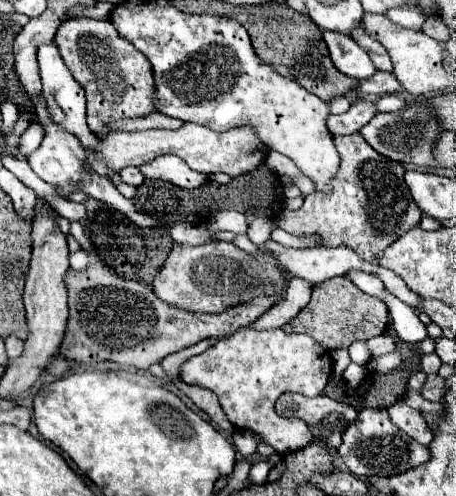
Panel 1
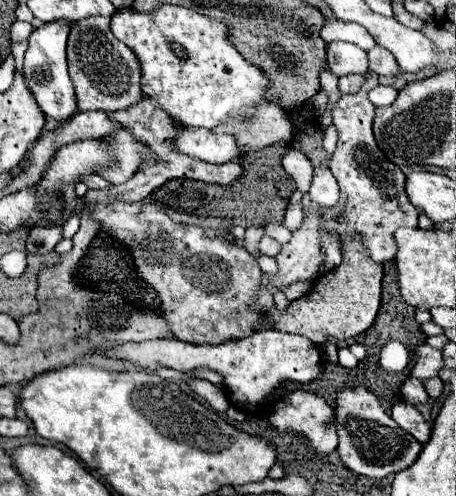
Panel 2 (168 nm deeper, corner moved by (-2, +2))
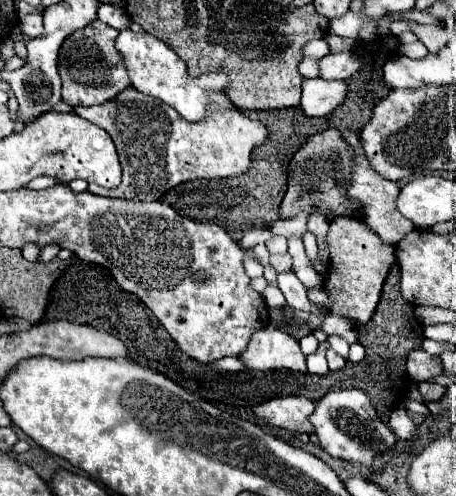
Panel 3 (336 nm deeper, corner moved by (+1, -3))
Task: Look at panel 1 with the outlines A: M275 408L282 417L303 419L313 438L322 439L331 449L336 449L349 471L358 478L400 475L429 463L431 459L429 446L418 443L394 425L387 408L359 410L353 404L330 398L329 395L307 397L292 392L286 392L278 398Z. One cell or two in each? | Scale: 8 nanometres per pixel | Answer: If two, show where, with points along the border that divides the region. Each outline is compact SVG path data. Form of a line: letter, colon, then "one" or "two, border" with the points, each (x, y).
A: two, border (359, 410), (355, 419), (341, 435), (341, 442), (337, 449)

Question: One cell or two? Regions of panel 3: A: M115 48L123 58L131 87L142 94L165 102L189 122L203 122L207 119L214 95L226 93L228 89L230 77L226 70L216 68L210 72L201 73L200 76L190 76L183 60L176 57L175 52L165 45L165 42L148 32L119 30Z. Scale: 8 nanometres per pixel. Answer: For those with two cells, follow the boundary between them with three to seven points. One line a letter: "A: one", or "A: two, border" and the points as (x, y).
A: one

